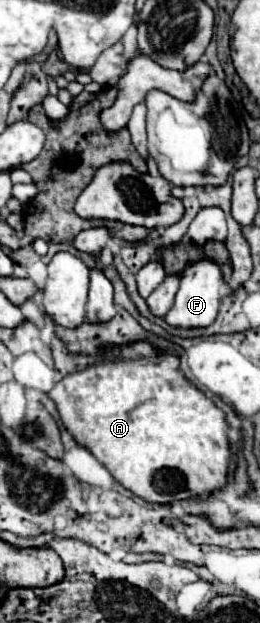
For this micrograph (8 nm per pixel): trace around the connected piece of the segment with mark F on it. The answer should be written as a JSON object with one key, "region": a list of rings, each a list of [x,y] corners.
{"region":[[[203,257],[203,261],[193,261],[191,265],[187,265],[187,269],[183,269],[181,285],[175,295],[175,303],[167,311],[165,321],[173,327],[207,327],[207,325],[211,325],[219,311],[221,285],[223,285],[223,273],[221,273],[219,265],[215,265],[215,261],[207,261],[207,257]]]}

